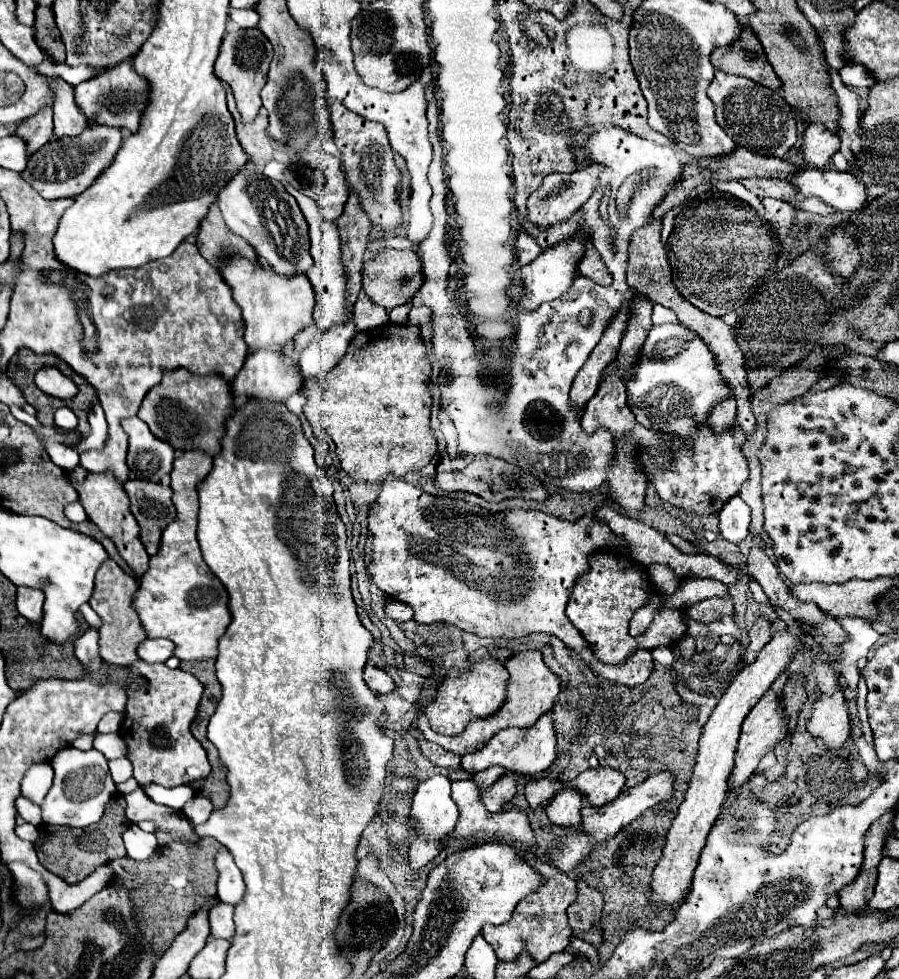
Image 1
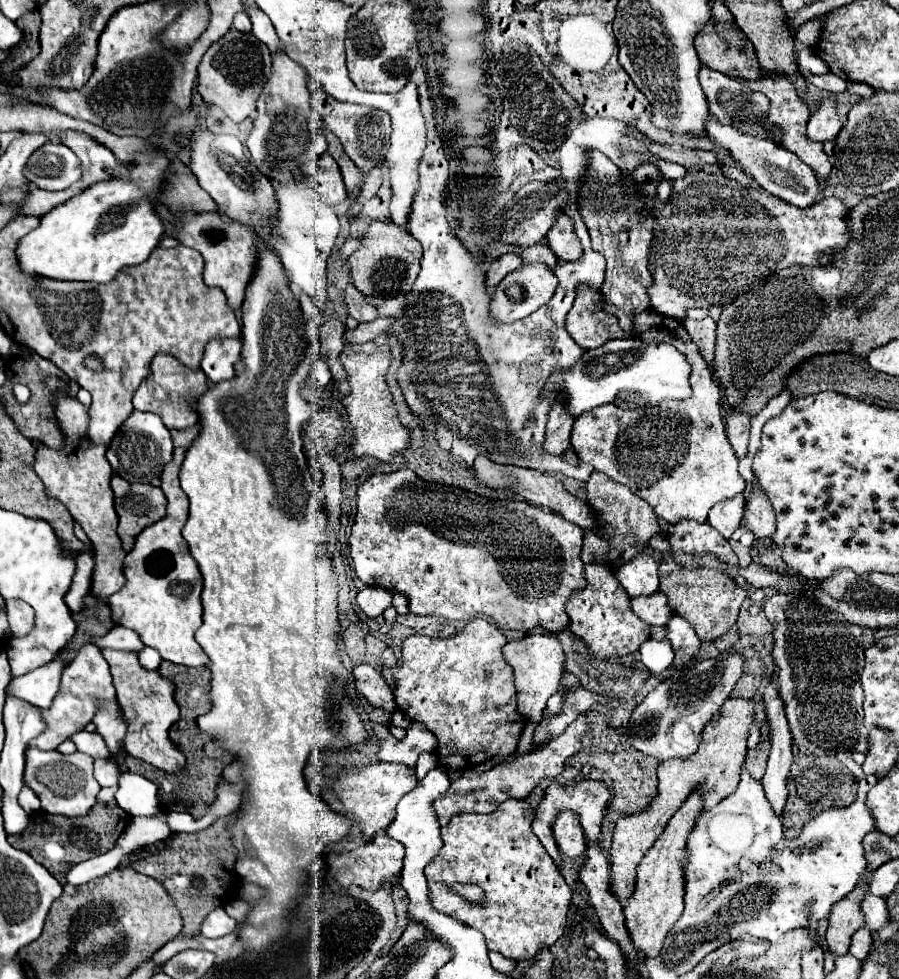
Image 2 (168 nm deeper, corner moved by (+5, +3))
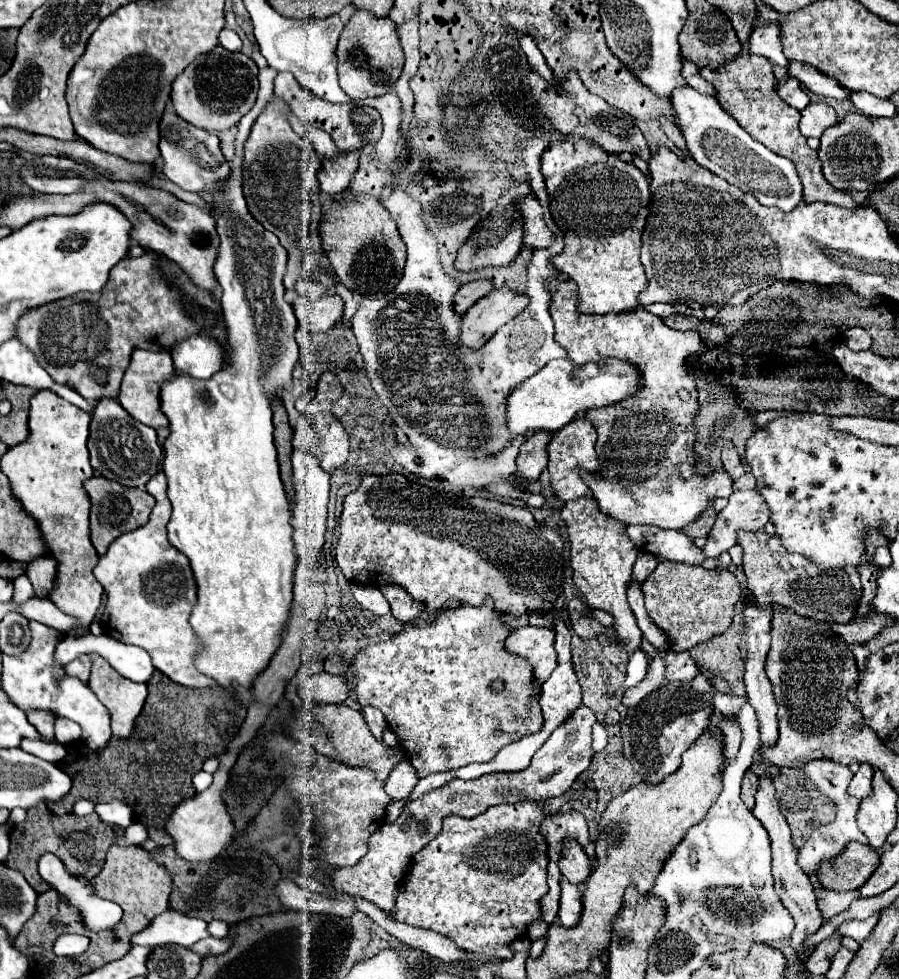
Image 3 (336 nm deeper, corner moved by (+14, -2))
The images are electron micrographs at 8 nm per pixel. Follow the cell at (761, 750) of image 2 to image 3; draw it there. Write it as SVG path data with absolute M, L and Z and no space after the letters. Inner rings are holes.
M748 771L742 779L742 801L748 805L748 809L754 807L754 793L758 789L758 775Z

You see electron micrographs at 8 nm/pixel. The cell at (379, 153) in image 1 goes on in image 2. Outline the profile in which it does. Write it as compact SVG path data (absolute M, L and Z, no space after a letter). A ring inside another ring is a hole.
M309 78L309 92L311 92L313 110L321 114L321 118L329 126L329 130L341 140L347 156L355 162L355 166L361 172L369 172L375 166L379 166L381 160L385 158L385 152L389 146L389 134L391 134L389 114L383 110L375 110L371 106L337 102L329 94L325 94L325 90L321 90L321 86L317 86L317 82L313 82L311 78Z

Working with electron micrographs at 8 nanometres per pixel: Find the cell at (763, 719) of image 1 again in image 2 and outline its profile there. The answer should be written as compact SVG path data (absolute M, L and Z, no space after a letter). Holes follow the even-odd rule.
M729 698L721 710L713 716L713 722L705 726L701 746L691 758L673 758L669 762L659 764L657 768L657 796L651 800L651 804L641 810L639 814L623 816L617 820L617 826L613 830L613 846L611 846L611 892L619 900L627 900L635 890L635 868L645 856L645 850L653 846L657 836L665 830L669 818L683 806L683 802L695 792L703 792L703 810L709 810L713 804L727 798L739 782L739 772L745 764L747 754L747 732L749 724L753 720L755 702L743 700L743 698Z

